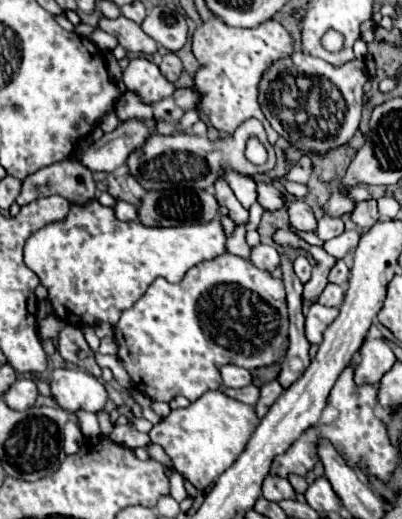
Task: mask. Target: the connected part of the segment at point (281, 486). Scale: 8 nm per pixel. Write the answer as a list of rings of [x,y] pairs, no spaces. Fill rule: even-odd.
[[[274,474],[268,480],[264,480],[262,496],[268,498],[268,500],[272,500],[272,502],[280,502],[284,498],[294,498],[294,488],[290,486],[288,478],[282,478],[282,476]]]

